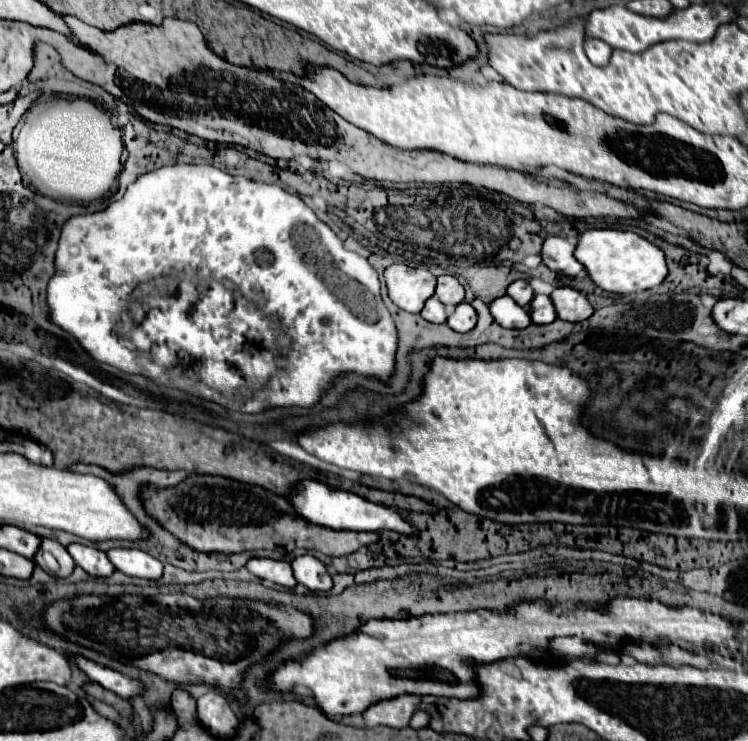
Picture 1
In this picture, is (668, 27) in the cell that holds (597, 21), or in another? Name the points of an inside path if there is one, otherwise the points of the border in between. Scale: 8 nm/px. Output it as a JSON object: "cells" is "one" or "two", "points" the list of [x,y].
{"cells":"one","points":[[604,18],[638,20]]}

